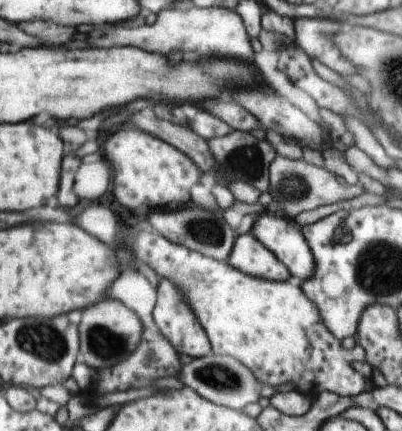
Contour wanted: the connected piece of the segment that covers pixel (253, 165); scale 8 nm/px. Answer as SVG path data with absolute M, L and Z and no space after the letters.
M229 132L227 136L221 138L211 138L206 140L209 146L211 156L219 162L221 174L223 178L215 179L216 184L225 185L225 180L241 180L253 188L257 188L259 192L269 192L269 164L273 162L276 152L274 148L265 140L257 140L251 134L245 132Z

